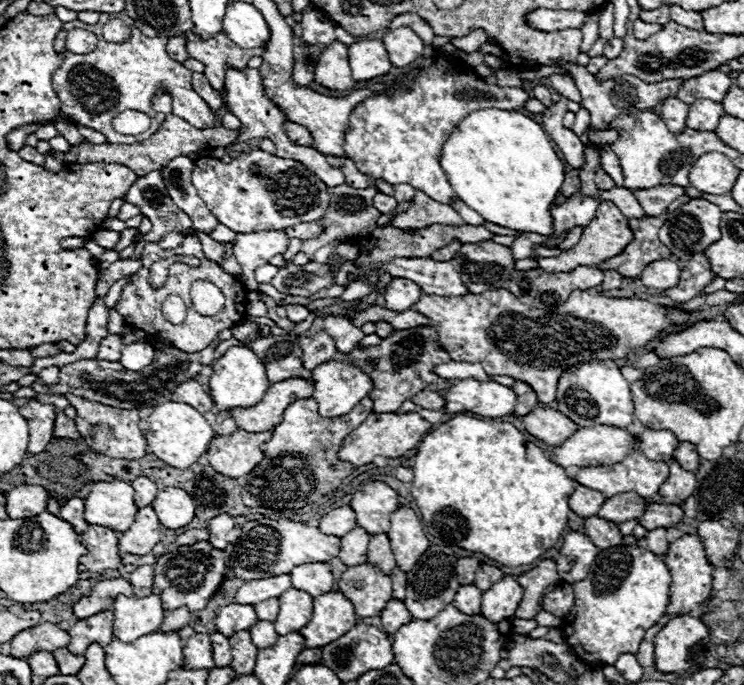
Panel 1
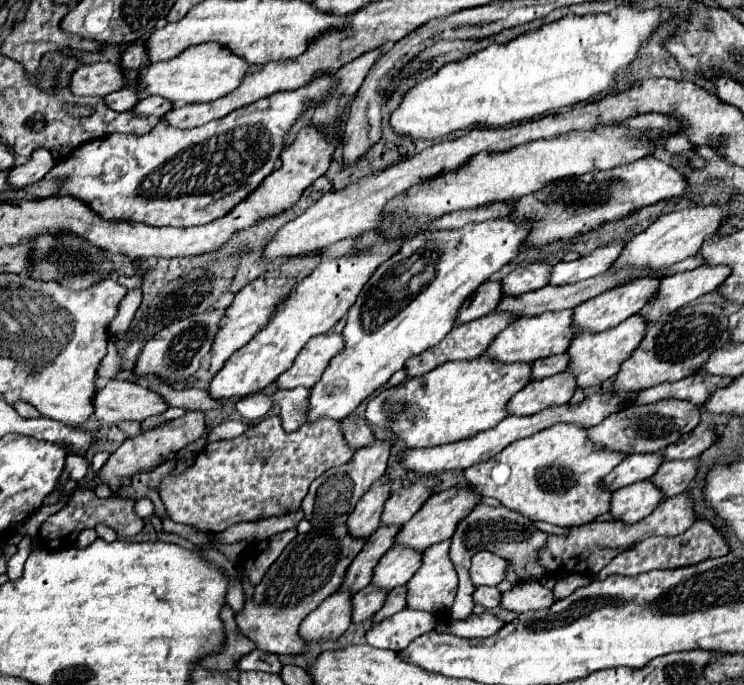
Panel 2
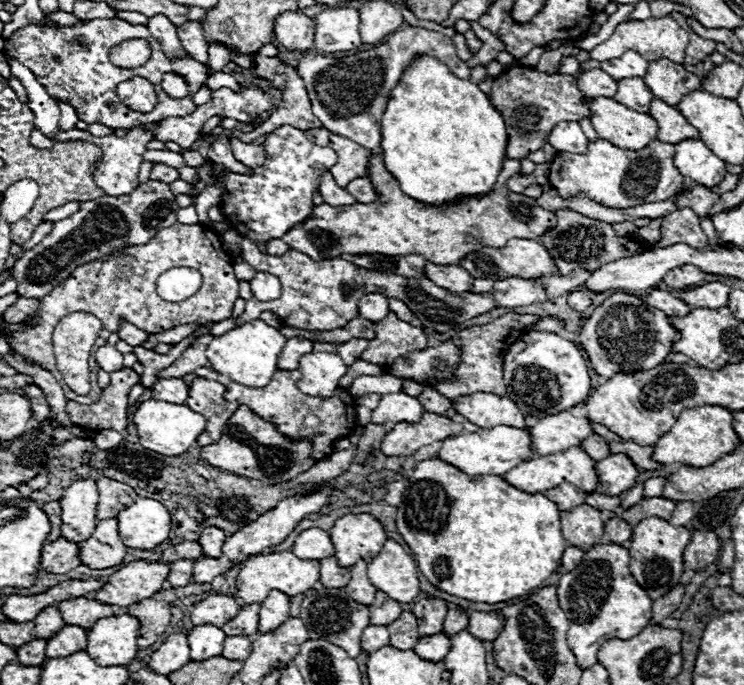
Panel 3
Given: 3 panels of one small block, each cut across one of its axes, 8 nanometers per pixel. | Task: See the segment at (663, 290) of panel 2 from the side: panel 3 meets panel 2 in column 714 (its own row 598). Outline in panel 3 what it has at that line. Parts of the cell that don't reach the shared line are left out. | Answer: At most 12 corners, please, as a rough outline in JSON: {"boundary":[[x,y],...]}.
{"boundary":[[272,590],[260,604],[258,634],[290,618],[290,598]]}

